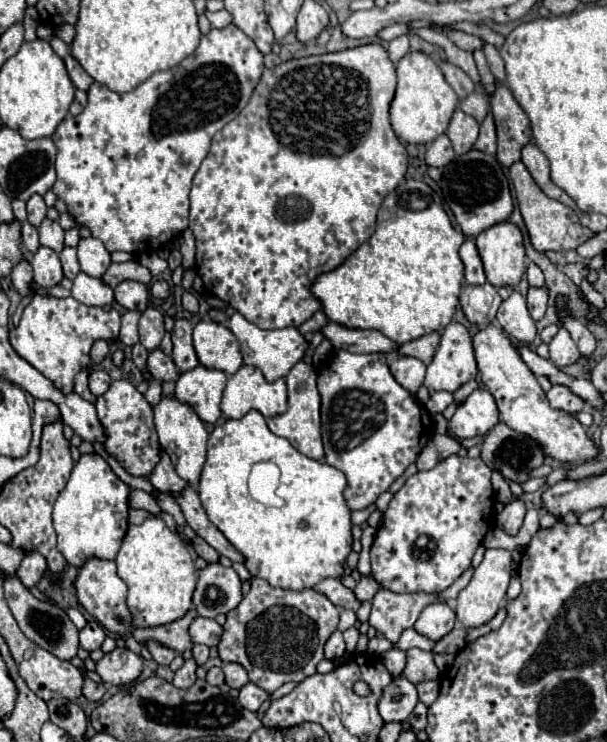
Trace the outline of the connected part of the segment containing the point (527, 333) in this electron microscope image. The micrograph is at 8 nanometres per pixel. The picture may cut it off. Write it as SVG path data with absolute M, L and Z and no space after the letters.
M513 291L511 297L501 303L501 307L497 311L497 323L503 327L503 331L511 339L521 341L521 343L531 343L537 335L535 321L531 319L531 315L527 311L525 297L517 291Z

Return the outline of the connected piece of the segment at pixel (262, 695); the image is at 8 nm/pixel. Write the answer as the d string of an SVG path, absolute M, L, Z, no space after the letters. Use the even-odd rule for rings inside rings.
M247 683L239 693L239 703L249 711L257 711L267 697L269 695L263 689L259 689L255 683Z

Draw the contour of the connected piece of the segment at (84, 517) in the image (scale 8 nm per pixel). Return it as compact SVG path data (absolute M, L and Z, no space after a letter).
M97 453L81 455L75 463L73 473L59 493L53 507L53 525L57 531L57 547L65 561L81 567L89 557L115 559L121 541L129 527L129 493L131 487L125 485L107 461Z

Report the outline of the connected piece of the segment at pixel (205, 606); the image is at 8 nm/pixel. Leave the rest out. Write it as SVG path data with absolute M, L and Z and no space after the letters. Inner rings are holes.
M211 563L199 571L193 603L201 617L215 619L219 613L229 613L241 603L241 599L241 579L233 567Z

